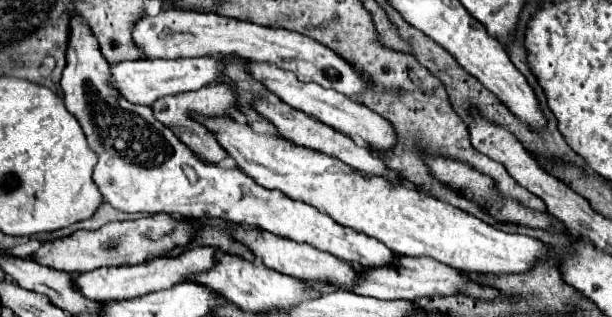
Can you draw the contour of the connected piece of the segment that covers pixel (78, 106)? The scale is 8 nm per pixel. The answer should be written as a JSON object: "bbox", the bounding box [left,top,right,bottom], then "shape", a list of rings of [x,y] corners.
{"bbox":[60,17,402,269],"shape":[[[74,17],[74,19],[70,21],[70,43],[68,43],[68,51],[66,51],[66,69],[64,69],[62,81],[60,81],[60,83],[62,83],[62,93],[64,93],[64,105],[66,105],[66,109],[78,119],[78,123],[80,123],[80,127],[82,127],[86,139],[88,139],[90,149],[98,155],[98,163],[94,165],[94,175],[92,175],[92,177],[94,177],[94,183],[96,183],[98,189],[104,193],[104,199],[106,199],[112,207],[116,207],[118,211],[124,211],[124,213],[158,213],[158,211],[164,211],[164,213],[168,213],[168,215],[180,215],[180,217],[188,217],[188,219],[220,217],[220,219],[224,219],[224,221],[254,225],[254,227],[260,227],[260,229],[264,229],[264,231],[270,231],[270,233],[274,233],[274,235],[280,235],[280,237],[286,237],[286,239],[292,239],[292,241],[298,241],[298,243],[308,243],[308,245],[312,245],[312,247],[316,247],[316,249],[320,249],[320,251],[332,253],[334,257],[338,257],[338,259],[342,259],[342,261],[348,261],[348,263],[352,263],[352,265],[356,265],[356,267],[366,267],[366,269],[368,269],[368,267],[394,265],[394,261],[398,261],[398,257],[402,257],[402,255],[392,253],[392,251],[390,251],[384,243],[380,243],[378,239],[372,239],[372,237],[368,237],[368,235],[364,235],[364,233],[358,233],[358,231],[354,231],[354,229],[350,229],[350,227],[342,227],[342,225],[338,225],[334,219],[330,219],[328,215],[320,213],[320,211],[314,209],[314,207],[310,207],[310,205],[306,205],[306,203],[302,203],[302,201],[294,201],[294,199],[286,197],[284,193],[278,193],[276,189],[266,189],[266,187],[258,185],[252,177],[246,177],[246,173],[242,173],[240,169],[224,169],[224,167],[214,165],[214,163],[204,163],[204,161],[198,159],[182,141],[178,141],[178,137],[176,137],[166,125],[162,125],[162,123],[154,117],[154,111],[152,111],[148,105],[134,105],[134,103],[126,101],[126,97],[122,97],[122,95],[114,89],[114,85],[110,85],[110,71],[108,71],[108,67],[110,67],[110,65],[108,65],[108,61],[104,59],[104,55],[100,53],[98,41],[96,41],[94,35],[90,33],[88,25],[86,25],[80,17]]]}

